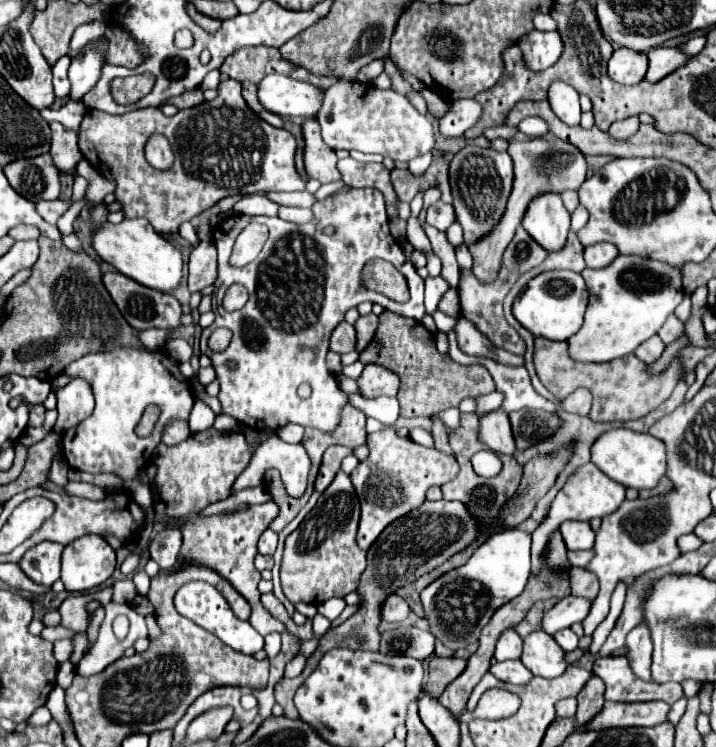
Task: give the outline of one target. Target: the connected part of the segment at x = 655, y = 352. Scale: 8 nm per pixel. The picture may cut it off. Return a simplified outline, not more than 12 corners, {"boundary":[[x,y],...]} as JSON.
{"boundary":[[652,336],[634,354],[654,364],[664,352],[664,342]]}

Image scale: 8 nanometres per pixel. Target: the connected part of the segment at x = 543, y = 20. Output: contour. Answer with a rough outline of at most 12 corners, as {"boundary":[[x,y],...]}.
{"boundary":[[550,14],[536,16],[536,30],[558,30]]}

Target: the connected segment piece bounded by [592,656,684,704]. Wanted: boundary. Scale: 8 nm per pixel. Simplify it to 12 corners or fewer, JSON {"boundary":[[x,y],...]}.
{"boundary":[[626,656],[594,662],[606,684],[604,700],[674,704],[684,696],[678,682],[646,682]]}

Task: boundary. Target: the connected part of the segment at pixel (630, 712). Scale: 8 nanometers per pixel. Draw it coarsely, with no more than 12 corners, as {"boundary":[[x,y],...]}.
{"boundary":[[604,704],[586,730],[656,726],[668,720],[670,706]]}

